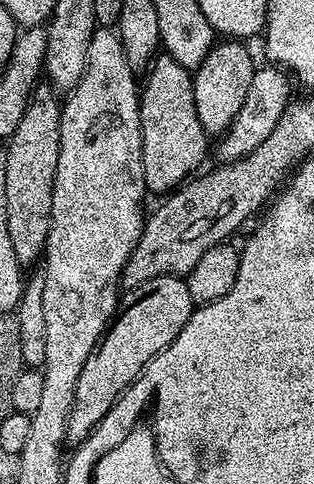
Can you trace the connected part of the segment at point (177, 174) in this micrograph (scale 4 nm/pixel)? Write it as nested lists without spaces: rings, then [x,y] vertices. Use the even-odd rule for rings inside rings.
[[[160,54],[146,75],[139,89],[144,186],[149,193],[171,194],[195,173],[192,171],[207,158],[208,152],[210,156],[210,137],[202,122],[198,122],[198,110],[194,110],[193,73],[189,69],[167,54]]]

